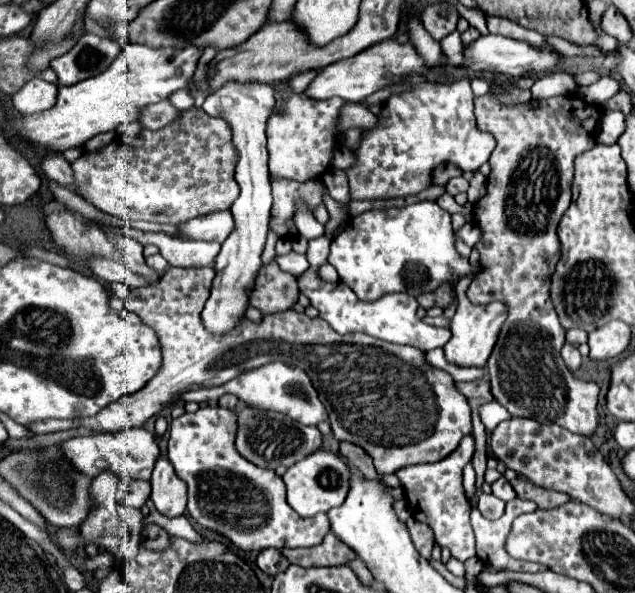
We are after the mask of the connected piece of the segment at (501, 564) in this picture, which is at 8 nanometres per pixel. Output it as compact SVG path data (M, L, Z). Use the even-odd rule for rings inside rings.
M514 498L506 504L506 512L498 520L484 518L476 508L472 508L472 528L476 534L476 556L498 570L516 570L516 572L542 572L544 566L530 564L524 560L514 560L504 550L504 540L510 532L512 520L524 512L534 512L538 506L528 500Z

